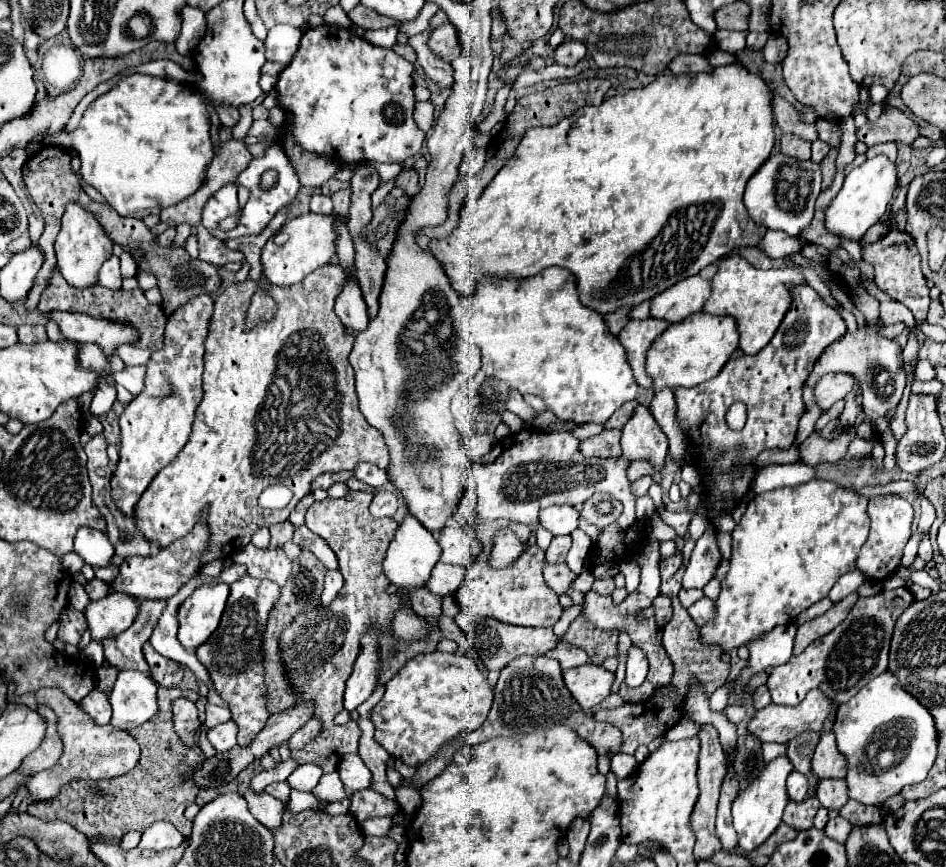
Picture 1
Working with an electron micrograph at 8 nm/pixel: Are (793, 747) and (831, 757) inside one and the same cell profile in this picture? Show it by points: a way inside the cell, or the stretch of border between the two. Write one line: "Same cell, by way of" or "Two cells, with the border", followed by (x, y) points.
Two cells, with the border (820, 781), (811, 772), (811, 760), (819, 745), (822, 734)

